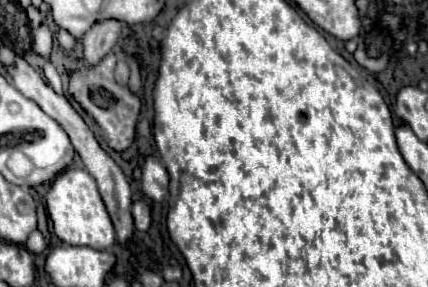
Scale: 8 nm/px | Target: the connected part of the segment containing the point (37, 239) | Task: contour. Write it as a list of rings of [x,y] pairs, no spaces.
[[[34,231],[34,233],[28,237],[26,247],[28,247],[28,251],[32,251],[34,255],[40,255],[40,253],[46,249],[46,243],[44,243],[42,233],[40,233],[40,231]]]

